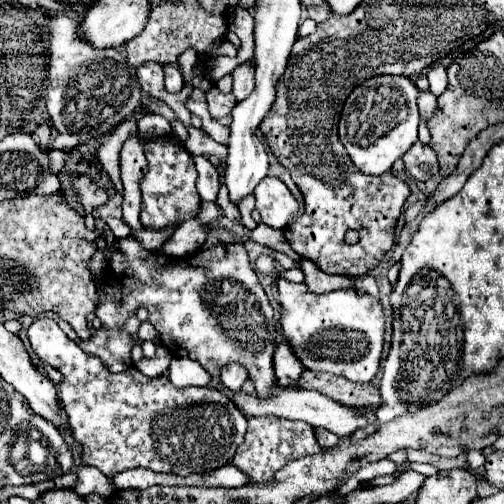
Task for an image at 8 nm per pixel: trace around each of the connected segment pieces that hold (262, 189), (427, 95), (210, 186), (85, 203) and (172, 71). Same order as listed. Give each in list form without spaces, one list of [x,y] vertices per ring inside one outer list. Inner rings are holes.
[[[265,176],[265,180],[261,180],[261,184],[255,188],[253,196],[257,200],[261,222],[271,228],[285,228],[299,210],[297,200],[279,178]]]
[[[419,92],[419,98],[417,98],[417,104],[419,104],[419,114],[421,114],[421,118],[427,122],[431,116],[433,116],[433,112],[437,110],[437,98],[431,94],[431,92]]]
[[[193,156],[193,162],[195,162],[195,168],[199,172],[197,190],[199,190],[201,200],[215,202],[217,192],[219,192],[219,186],[221,186],[219,184],[219,174],[217,174],[215,166],[205,156]]]
[[[73,174],[73,190],[77,192],[77,200],[85,212],[91,212],[95,206],[103,206],[109,200],[107,192],[97,188],[97,184],[91,182],[85,174]]]
[[[165,64],[163,72],[165,72],[165,90],[167,92],[181,92],[181,88],[183,88],[181,70],[175,64]]]

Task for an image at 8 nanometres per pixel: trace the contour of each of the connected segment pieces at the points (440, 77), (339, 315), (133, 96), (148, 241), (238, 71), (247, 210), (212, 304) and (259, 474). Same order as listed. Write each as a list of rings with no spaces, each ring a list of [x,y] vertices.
[[[437,66],[437,68],[429,70],[427,78],[429,78],[429,84],[431,84],[431,92],[435,96],[439,96],[439,94],[445,92],[445,88],[447,88],[447,72],[445,72],[443,66]]]
[[[283,276],[277,280],[277,288],[283,334],[307,370],[345,376],[351,382],[369,382],[377,374],[385,332],[385,316],[377,296],[357,296],[351,288],[311,294],[307,284],[289,282]]]
[[[53,16],[49,20],[51,66],[47,112],[59,134],[77,134],[79,144],[87,144],[97,136],[111,134],[141,106],[141,86],[135,68],[131,70],[119,50],[107,48],[97,52],[97,48],[79,40],[77,22],[77,18],[69,16]]]
[[[169,228],[169,230],[139,230],[137,232],[137,238],[141,238],[141,242],[143,242],[143,246],[145,248],[149,248],[149,250],[157,250],[157,248],[161,248],[163,246],[163,240],[167,240],[171,234],[173,234],[173,230],[175,228]]]
[[[253,58],[233,70],[233,96],[241,102],[245,100],[255,88],[255,62]]]
[[[247,196],[245,200],[241,200],[239,204],[239,212],[241,212],[241,224],[247,228],[247,230],[253,230],[257,226],[257,222],[251,218],[251,212],[255,208],[255,200],[253,196]]]
[[[131,232],[127,238],[115,240],[109,252],[111,252],[111,260],[109,260],[107,270],[111,272],[111,280],[119,284],[111,284],[107,286],[111,290],[105,290],[105,294],[99,294],[97,316],[107,328],[101,330],[101,334],[95,340],[95,354],[103,360],[105,366],[109,366],[111,372],[123,372],[131,368],[129,364],[133,364],[131,362],[133,338],[127,332],[123,332],[121,326],[137,308],[143,306],[149,310],[149,322],[159,332],[163,346],[173,356],[189,356],[197,360],[212,377],[218,377],[221,368],[227,366],[229,362],[237,362],[245,366],[249,378],[253,380],[257,398],[269,398],[273,394],[277,382],[273,376],[271,360],[273,360],[273,350],[275,350],[275,328],[277,326],[273,318],[273,308],[269,300],[265,298],[263,286],[259,284],[257,274],[247,260],[247,250],[243,244],[215,246],[209,250],[199,250],[187,258],[171,258],[159,252],[145,250],[141,242],[135,238],[135,234]]]
[[[259,416],[249,420],[245,442],[237,448],[233,464],[243,472],[247,472],[251,482],[257,484],[257,482],[273,480],[273,472],[277,472],[277,468],[283,468],[289,460],[303,458],[307,454],[317,454],[317,452],[323,452],[323,448],[317,444],[313,426],[305,422],[277,418],[277,416]]]

